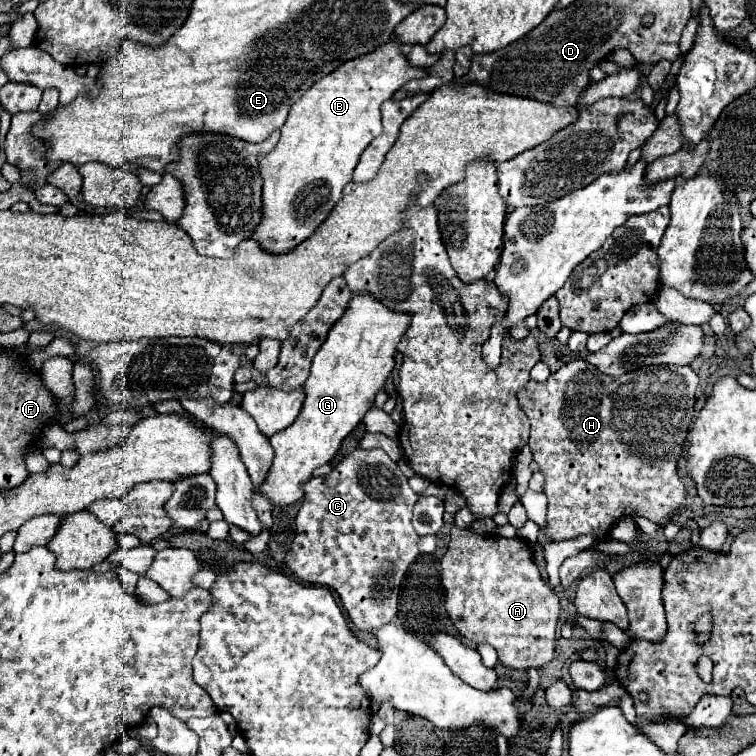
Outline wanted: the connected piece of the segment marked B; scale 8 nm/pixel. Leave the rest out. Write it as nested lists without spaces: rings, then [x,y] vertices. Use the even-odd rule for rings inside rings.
[[[393,40],[387,46],[381,46],[373,54],[365,54],[363,58],[355,58],[345,62],[325,78],[317,80],[303,98],[295,100],[289,110],[289,118],[281,128],[281,138],[275,148],[259,156],[259,172],[263,176],[263,212],[261,222],[251,234],[257,244],[269,254],[287,254],[295,250],[303,240],[307,240],[319,224],[329,216],[341,198],[343,186],[351,180],[353,170],[359,162],[361,152],[369,146],[369,142],[383,132],[379,106],[389,100],[405,82],[411,78],[423,78],[423,68],[413,68],[407,62],[407,56],[399,54],[399,42]]]

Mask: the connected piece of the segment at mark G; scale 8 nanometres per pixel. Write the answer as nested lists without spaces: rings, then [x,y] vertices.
[[[371,294],[355,296],[349,302],[347,312],[329,330],[327,340],[323,342],[323,346],[319,348],[319,352],[313,358],[311,376],[303,384],[303,390],[305,390],[303,410],[299,412],[297,420],[291,426],[287,426],[285,430],[281,430],[279,434],[273,434],[269,438],[269,444],[273,446],[275,456],[273,456],[273,464],[267,472],[267,478],[259,486],[259,490],[275,506],[289,506],[289,504],[295,504],[297,500],[301,500],[303,498],[303,484],[313,476],[313,470],[331,462],[333,456],[337,454],[343,438],[363,420],[365,412],[373,406],[377,390],[383,388],[385,380],[389,378],[389,374],[395,366],[393,356],[397,354],[397,344],[399,344],[401,336],[405,334],[407,326],[409,326],[409,314],[399,314],[399,312],[387,310]]]

